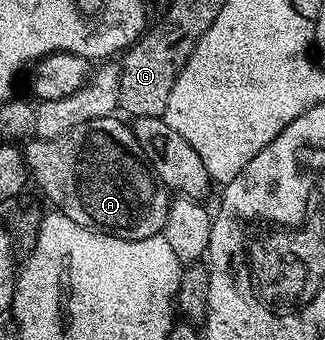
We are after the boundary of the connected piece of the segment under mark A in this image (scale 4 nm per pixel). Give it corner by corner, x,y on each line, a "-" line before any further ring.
111,114
75,125
75,129
67,129
63,137
30,138
23,147
25,165
32,182
33,179
37,182
38,189
57,206
54,208
60,214
93,231
102,231
104,235
143,241
164,232
171,195
146,161
130,124
124,118
117,118
116,114

